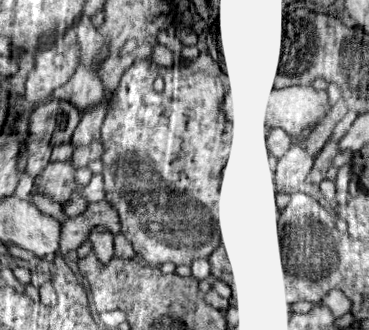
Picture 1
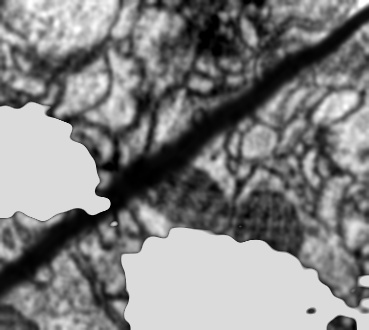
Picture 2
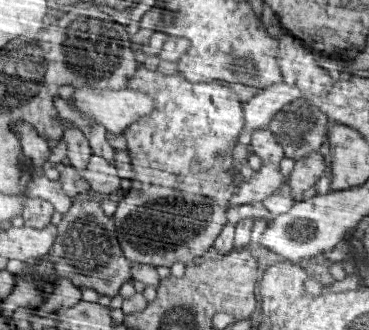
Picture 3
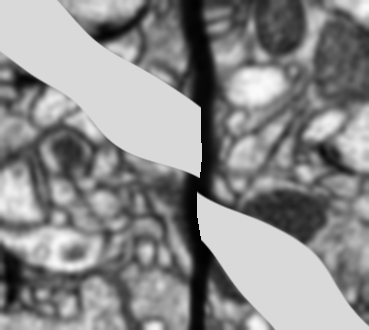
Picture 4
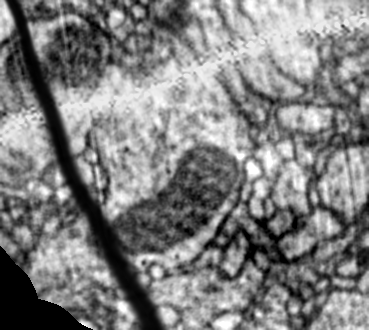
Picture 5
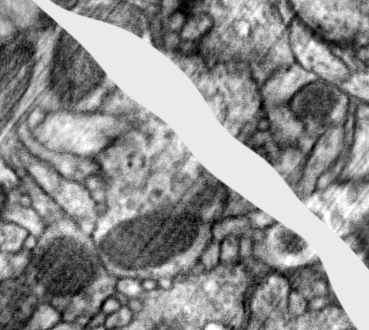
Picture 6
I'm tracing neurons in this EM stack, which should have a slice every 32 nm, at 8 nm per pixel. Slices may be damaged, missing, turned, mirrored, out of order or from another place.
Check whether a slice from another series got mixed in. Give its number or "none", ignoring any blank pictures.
none

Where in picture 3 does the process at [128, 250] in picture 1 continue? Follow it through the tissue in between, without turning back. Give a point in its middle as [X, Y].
[225, 243]

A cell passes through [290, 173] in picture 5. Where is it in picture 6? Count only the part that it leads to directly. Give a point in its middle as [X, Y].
[288, 168]

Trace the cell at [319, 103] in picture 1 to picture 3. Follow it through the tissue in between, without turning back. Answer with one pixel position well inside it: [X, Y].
[115, 110]

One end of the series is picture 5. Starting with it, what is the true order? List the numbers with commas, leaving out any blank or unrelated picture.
5, 2, 1, 4, 6, 3

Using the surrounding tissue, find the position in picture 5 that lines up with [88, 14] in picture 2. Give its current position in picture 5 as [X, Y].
[277, 4]

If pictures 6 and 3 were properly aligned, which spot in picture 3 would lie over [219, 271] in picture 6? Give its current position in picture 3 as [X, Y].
[231, 259]

